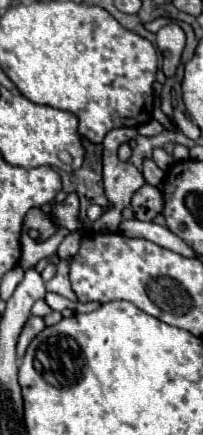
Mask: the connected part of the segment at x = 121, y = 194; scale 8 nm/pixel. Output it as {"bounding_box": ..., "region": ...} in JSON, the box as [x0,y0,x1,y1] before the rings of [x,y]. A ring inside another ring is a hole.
{"bounding_box":[103,127,145,209],"region":[[[119,127],[109,131],[103,139],[103,183],[105,195],[113,203],[115,209],[125,209],[131,203],[135,191],[145,185],[143,173],[117,157],[117,149],[121,143],[127,143],[137,135],[135,127]]]}

